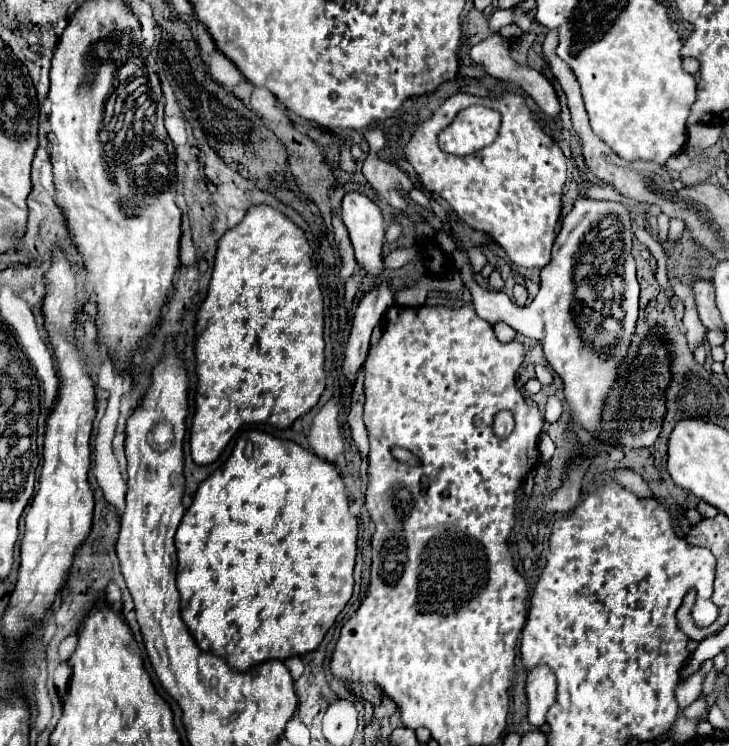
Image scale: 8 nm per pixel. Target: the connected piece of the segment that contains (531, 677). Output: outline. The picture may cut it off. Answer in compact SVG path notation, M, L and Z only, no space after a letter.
M536 666L526 678L528 694L528 722L536 728L544 724L548 708L556 700L556 676L548 666Z

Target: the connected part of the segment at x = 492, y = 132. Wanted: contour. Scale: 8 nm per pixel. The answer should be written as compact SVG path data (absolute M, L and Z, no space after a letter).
M470 106L456 114L451 125L438 134L438 144L450 154L472 154L488 146L500 128L500 112Z

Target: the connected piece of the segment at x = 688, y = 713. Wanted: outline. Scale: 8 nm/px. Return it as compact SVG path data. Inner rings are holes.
M699 698L683 711L683 715L689 719L699 718L708 713L707 702L705 698Z

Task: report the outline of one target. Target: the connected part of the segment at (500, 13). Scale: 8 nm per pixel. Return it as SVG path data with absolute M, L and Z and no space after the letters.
M514 8L510 10L494 10L494 14L490 16L490 30L498 32L500 28L508 26L514 22Z

